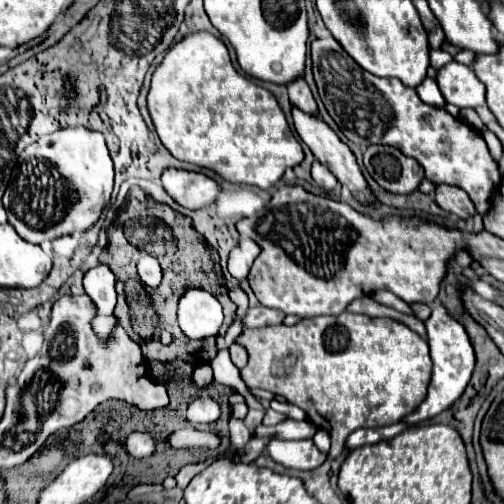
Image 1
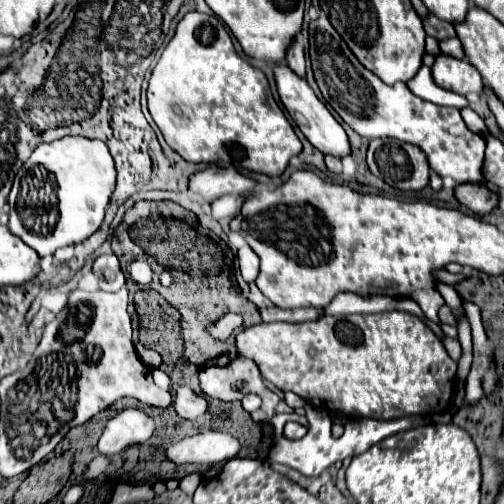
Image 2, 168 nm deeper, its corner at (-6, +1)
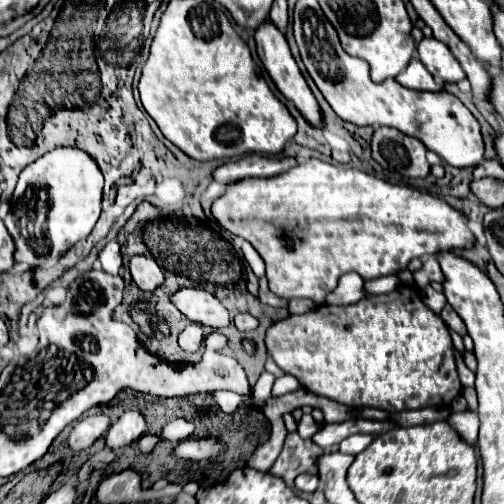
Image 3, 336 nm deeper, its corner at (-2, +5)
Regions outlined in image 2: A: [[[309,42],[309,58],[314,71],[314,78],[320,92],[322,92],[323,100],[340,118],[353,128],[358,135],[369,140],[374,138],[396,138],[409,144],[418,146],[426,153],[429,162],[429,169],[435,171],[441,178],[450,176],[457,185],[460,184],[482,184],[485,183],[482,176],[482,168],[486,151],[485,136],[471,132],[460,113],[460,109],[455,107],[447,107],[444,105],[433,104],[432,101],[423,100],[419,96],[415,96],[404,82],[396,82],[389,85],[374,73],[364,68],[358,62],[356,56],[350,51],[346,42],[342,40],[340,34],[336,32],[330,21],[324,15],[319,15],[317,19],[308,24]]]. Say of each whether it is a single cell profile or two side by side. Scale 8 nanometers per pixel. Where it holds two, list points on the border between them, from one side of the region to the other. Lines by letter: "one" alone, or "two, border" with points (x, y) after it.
A: one

